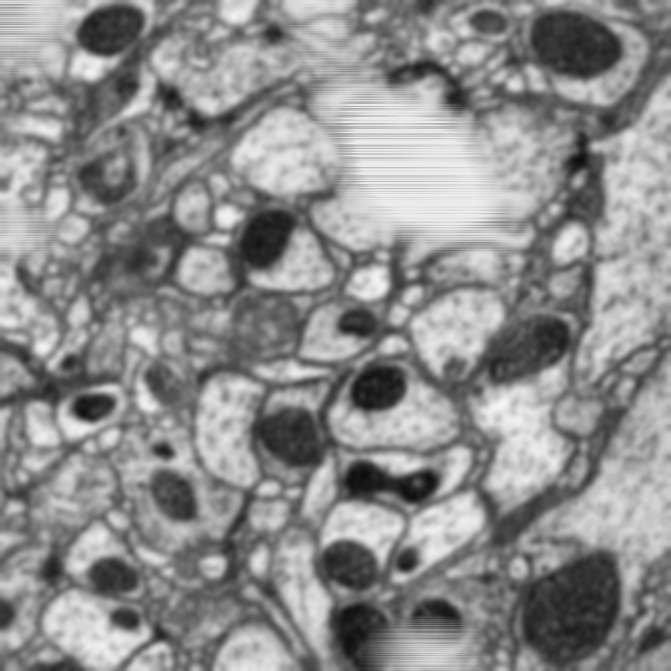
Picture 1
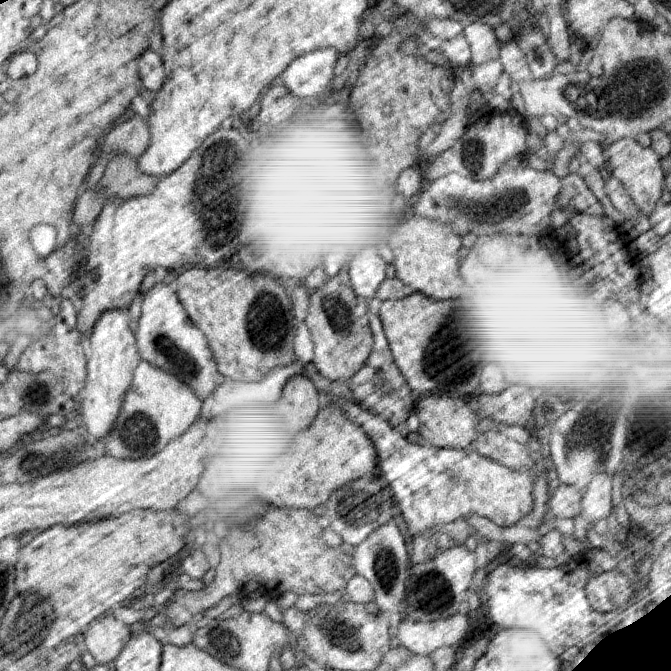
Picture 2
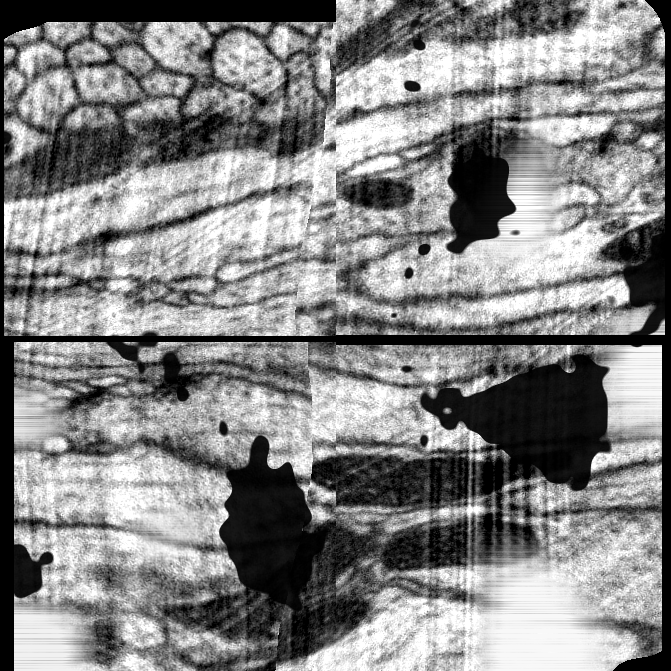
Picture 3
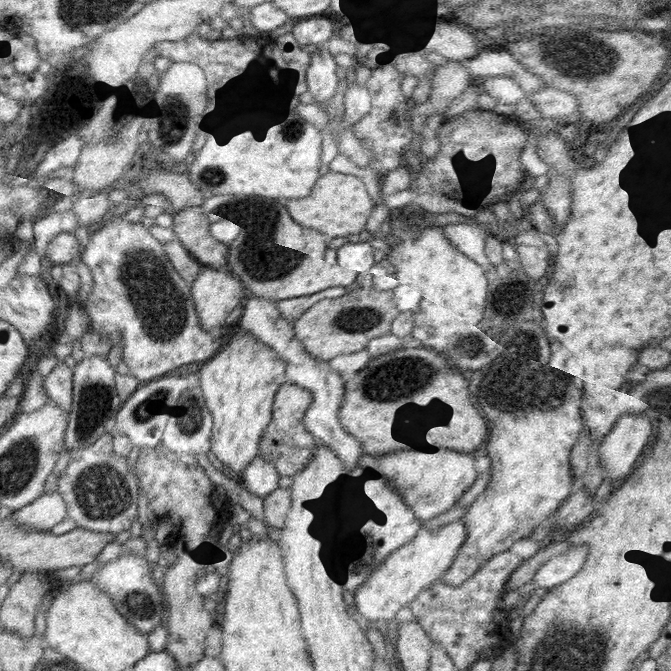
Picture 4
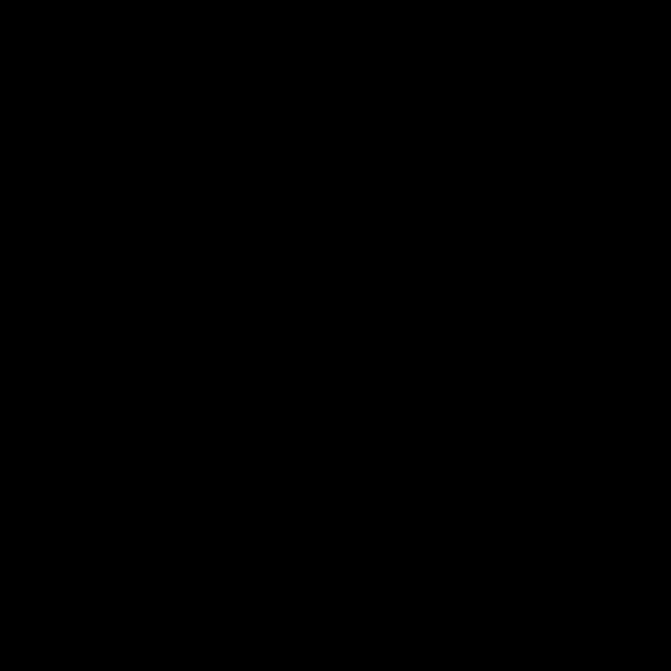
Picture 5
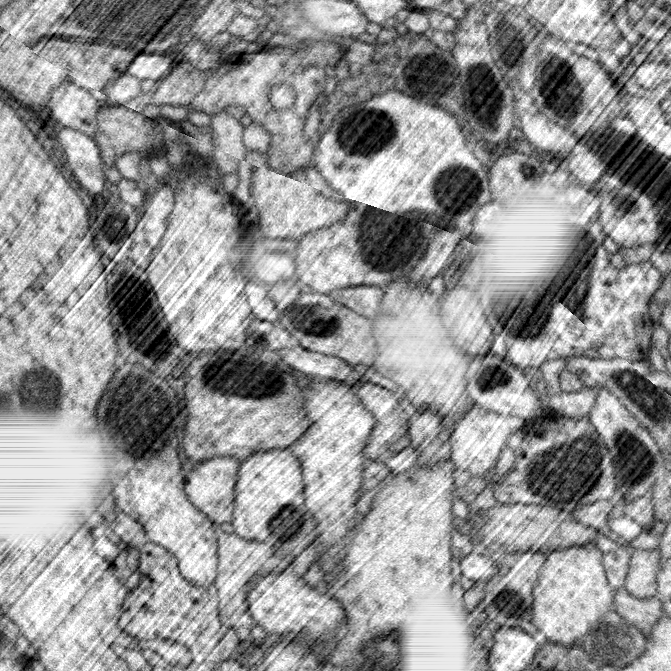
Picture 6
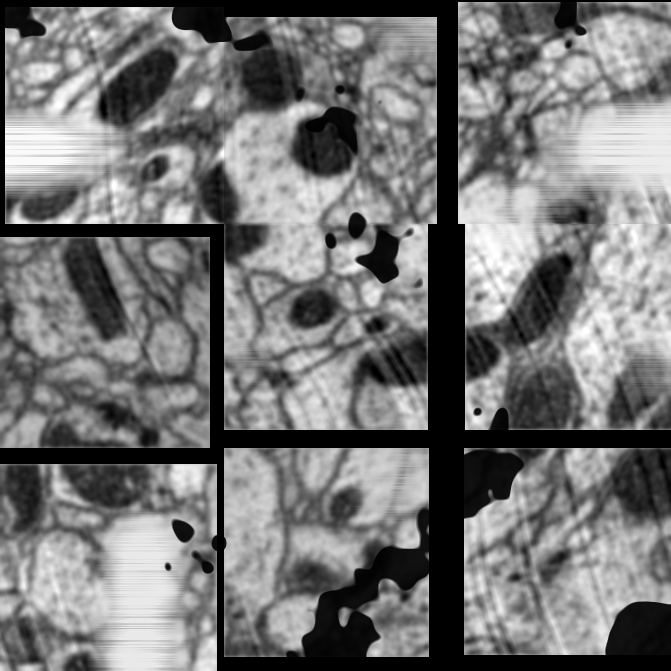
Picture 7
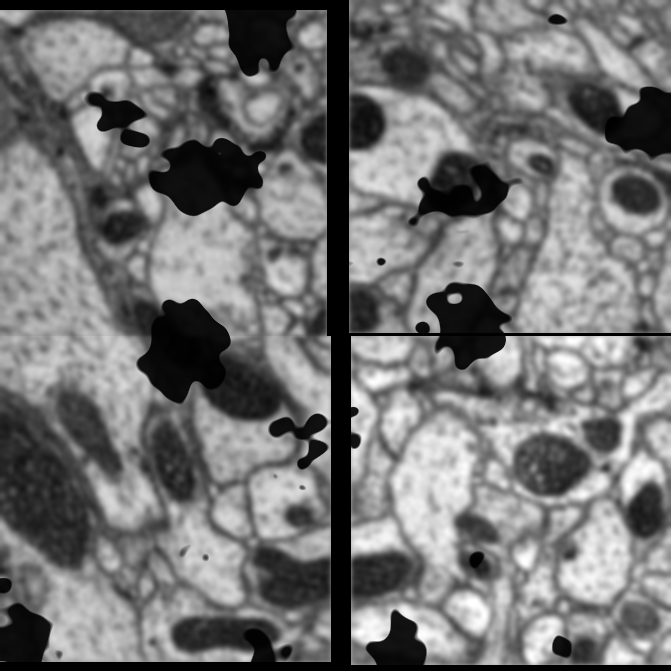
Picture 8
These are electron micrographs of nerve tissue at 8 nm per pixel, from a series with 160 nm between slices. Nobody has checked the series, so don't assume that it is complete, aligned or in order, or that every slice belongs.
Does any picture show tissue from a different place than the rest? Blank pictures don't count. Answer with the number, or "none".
3

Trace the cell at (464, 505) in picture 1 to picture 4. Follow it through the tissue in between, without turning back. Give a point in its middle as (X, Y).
(400, 579)

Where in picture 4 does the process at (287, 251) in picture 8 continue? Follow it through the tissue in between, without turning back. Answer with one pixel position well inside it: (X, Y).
(354, 260)

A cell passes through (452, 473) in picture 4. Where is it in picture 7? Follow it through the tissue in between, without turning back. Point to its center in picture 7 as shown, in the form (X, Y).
(423, 479)

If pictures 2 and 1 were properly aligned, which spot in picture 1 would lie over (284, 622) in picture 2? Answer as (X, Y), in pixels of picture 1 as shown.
(111, 521)

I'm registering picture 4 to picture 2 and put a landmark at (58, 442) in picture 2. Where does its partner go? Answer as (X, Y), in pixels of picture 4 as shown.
(384, 643)

